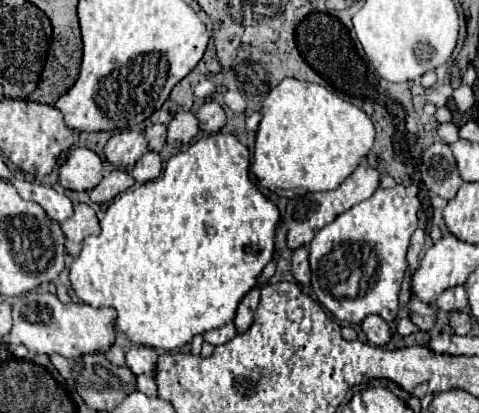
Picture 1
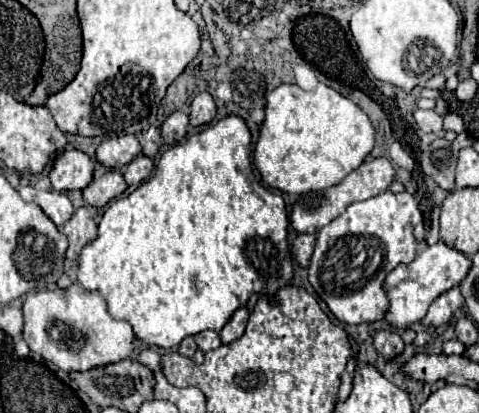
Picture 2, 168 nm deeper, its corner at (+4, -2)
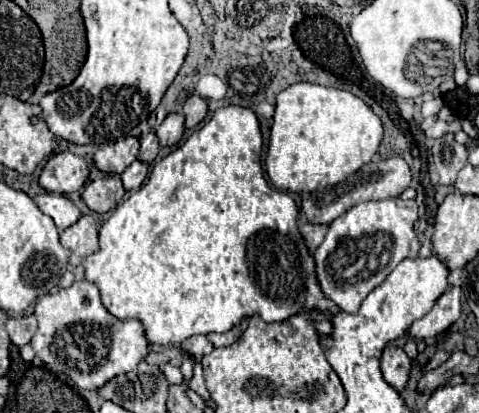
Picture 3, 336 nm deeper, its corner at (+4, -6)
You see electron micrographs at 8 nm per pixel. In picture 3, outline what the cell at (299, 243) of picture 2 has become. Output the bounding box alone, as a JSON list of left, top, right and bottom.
[299,215,329,253]

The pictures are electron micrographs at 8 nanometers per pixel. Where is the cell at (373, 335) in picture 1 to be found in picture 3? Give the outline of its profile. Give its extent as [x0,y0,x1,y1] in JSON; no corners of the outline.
[381,347,413,393]

